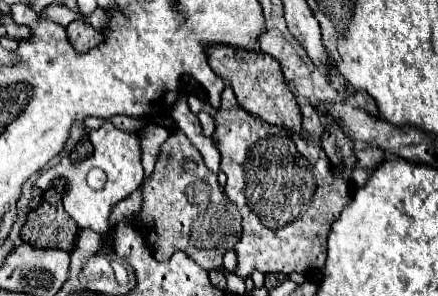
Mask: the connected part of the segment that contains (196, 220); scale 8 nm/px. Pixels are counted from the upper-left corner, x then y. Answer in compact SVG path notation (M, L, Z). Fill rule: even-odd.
M179 129L175 131L161 147L155 173L153 177L145 179L143 183L143 211L137 217L137 227L143 233L147 247L159 261L169 261L175 251L187 253L195 263L199 263L203 269L219 269L223 267L223 255L227 251L235 251L235 245L241 239L241 215L235 207L235 203L223 193L219 187L217 175L203 163L201 153L193 147L189 137Z

